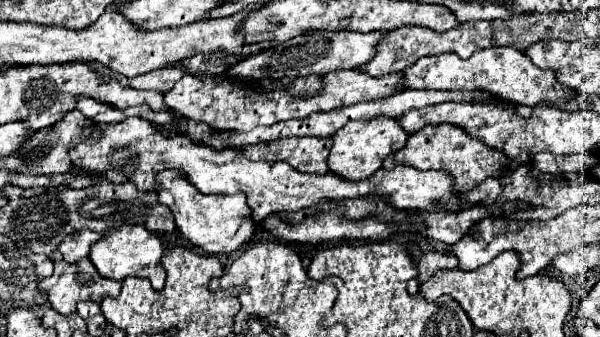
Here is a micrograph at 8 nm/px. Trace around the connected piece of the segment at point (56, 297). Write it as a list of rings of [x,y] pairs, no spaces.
[[[88,257],[80,259],[78,265],[76,263],[68,263],[64,259],[54,261],[54,273],[52,277],[46,277],[40,281],[38,285],[40,291],[44,291],[48,295],[48,303],[52,309],[56,309],[62,315],[70,315],[76,311],[76,303],[84,301],[84,299],[94,299],[100,303],[100,299],[104,295],[118,295],[120,293],[120,283],[112,281],[112,279],[104,279],[102,275],[98,275],[96,267],[92,267],[92,261]]]

